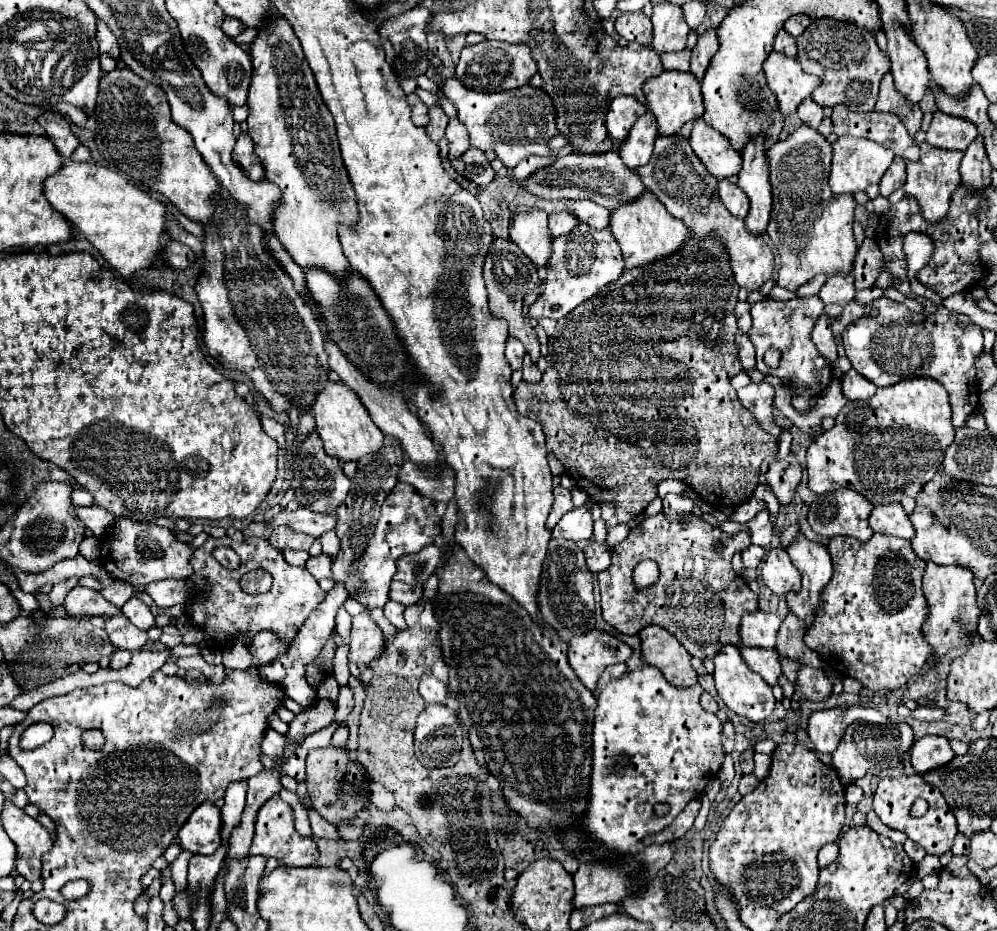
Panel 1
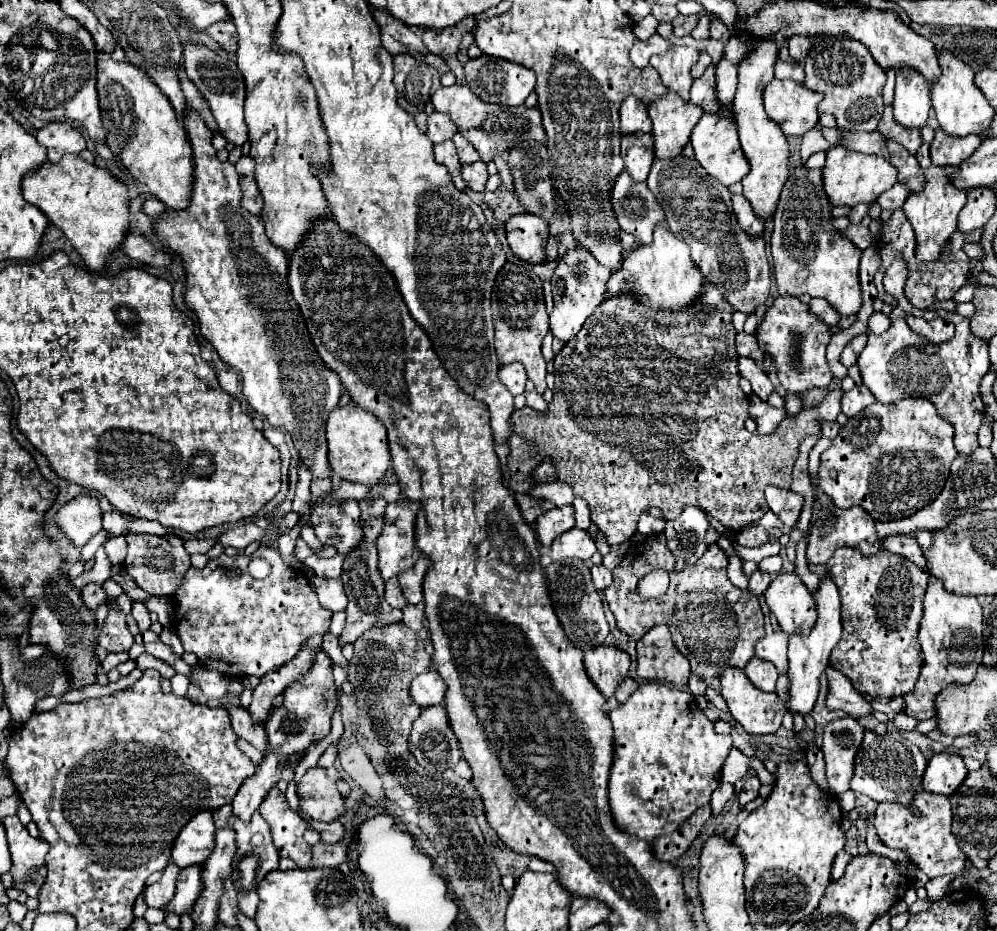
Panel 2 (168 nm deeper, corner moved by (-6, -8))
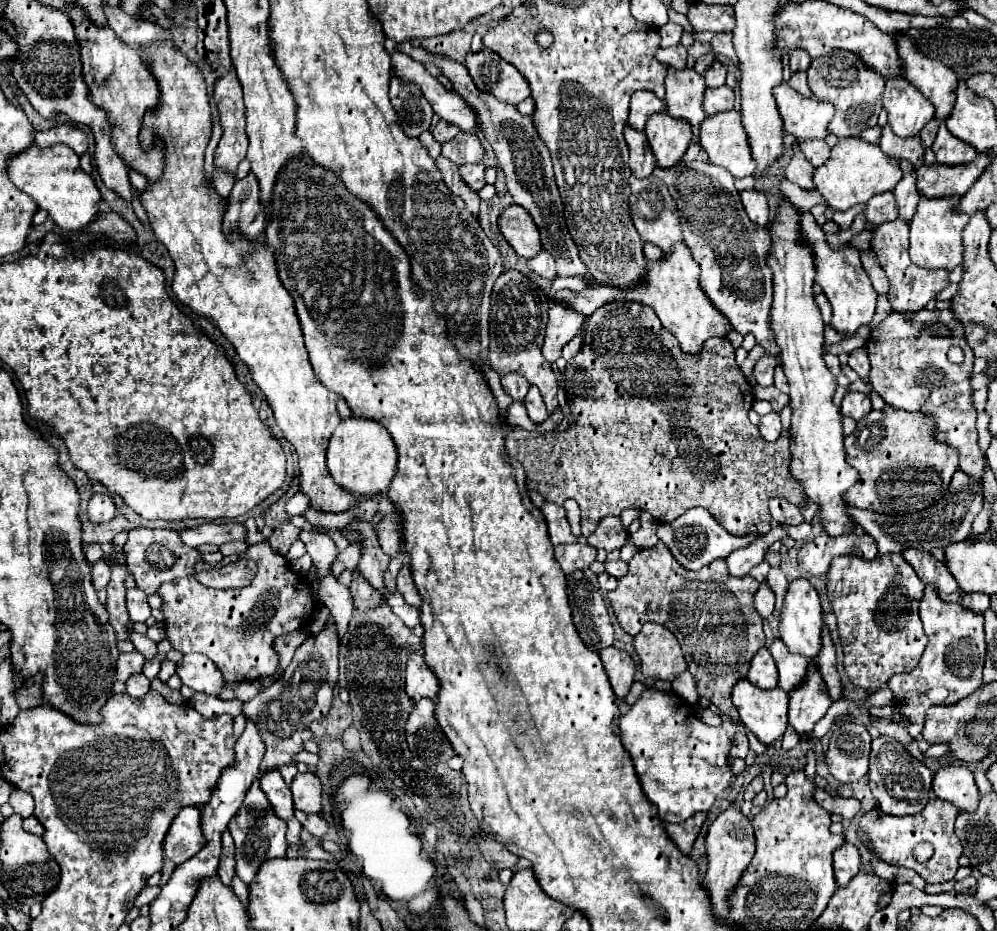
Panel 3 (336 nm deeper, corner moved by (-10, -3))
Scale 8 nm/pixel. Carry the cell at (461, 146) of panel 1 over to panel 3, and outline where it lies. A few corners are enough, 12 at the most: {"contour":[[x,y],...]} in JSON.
{"contour":[[460,131],[442,143],[456,165],[480,163],[484,149],[476,135]]}

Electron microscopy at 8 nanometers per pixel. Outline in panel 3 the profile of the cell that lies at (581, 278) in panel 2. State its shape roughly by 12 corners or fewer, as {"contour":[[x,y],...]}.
{"contour":[[552,303],[542,353],[548,363],[580,331],[584,315]]}

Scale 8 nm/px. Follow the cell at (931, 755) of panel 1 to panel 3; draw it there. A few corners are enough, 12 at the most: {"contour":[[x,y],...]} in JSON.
{"contour":[[946,765],[934,775],[936,797],[960,811],[978,807],[974,773]]}

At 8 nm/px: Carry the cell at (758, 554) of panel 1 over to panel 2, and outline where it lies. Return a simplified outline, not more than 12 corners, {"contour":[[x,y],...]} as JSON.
{"contour":[[754,572],[750,576],[750,590],[762,598],[772,576],[766,572]]}

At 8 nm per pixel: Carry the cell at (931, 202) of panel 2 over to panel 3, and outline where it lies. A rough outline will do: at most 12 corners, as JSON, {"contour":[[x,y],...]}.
{"contour":[[922,197],[910,259],[954,269],[964,259],[962,197]]}

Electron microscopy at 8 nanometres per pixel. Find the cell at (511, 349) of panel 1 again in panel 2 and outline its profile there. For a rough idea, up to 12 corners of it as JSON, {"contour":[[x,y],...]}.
{"contour":[[520,362],[502,366],[498,380],[514,394],[524,394],[526,372]]}

